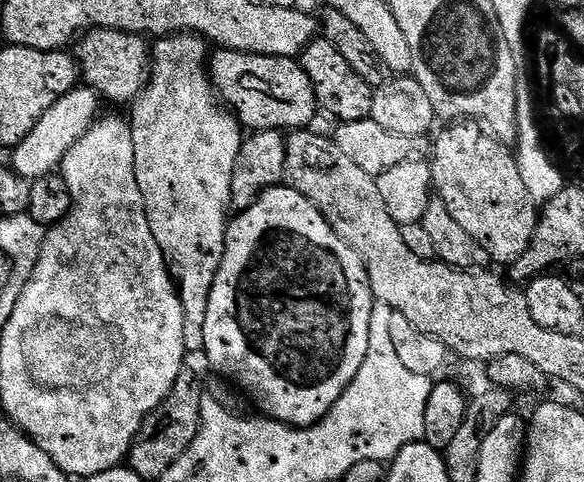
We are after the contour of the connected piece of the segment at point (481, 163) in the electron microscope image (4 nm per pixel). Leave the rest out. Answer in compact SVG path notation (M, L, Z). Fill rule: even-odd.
M452 123L440 133L430 156L432 166L432 188L435 196L446 203L446 211L481 249L488 252L493 262L508 267L519 259L531 243L538 218L538 205L528 193L528 182L522 179L513 150L503 141L497 141L491 133L476 123Z

